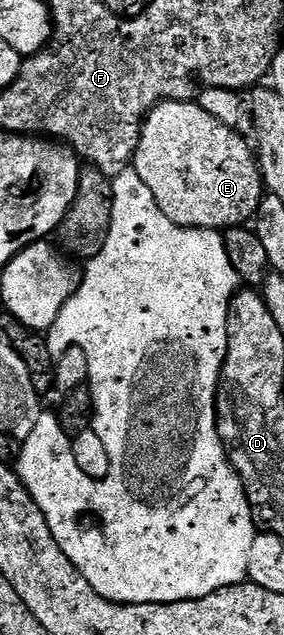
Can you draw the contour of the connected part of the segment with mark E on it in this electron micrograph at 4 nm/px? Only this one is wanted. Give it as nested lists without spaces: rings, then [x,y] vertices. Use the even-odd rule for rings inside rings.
[[[197,102],[158,104],[146,116],[136,138],[132,169],[152,189],[152,197],[156,197],[156,205],[160,205],[168,221],[181,227],[225,229],[249,224],[257,216],[264,198],[264,184],[255,148],[251,144],[249,147],[247,140],[228,129],[228,125],[216,121],[212,113],[204,113]]]

